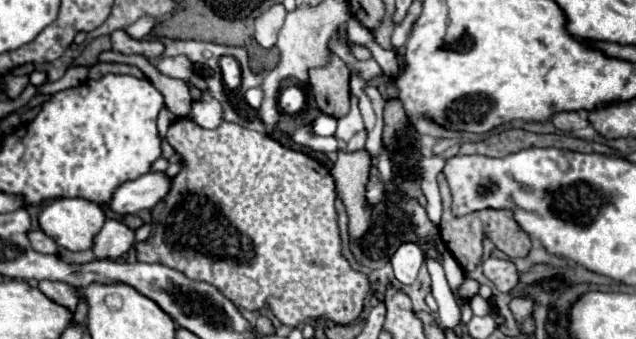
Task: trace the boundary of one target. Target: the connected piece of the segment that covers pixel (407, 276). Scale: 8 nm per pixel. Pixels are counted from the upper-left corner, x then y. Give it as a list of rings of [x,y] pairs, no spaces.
[[[402,243],[390,257],[394,279],[400,285],[412,285],[416,281],[416,275],[422,263],[424,263],[424,257],[416,243]]]

